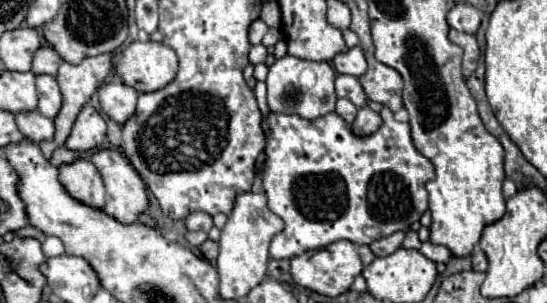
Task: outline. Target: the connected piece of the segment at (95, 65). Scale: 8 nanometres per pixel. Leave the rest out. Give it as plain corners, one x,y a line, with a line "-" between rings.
104,53
104,55
96,55
96,57
86,57
80,65
68,65
68,63
62,63
60,65
60,71
58,71
58,85
60,85
60,91
62,91
62,109
56,117
56,135
54,135
54,141
52,143
40,143
40,149
44,153
46,159
50,159
52,151
62,147
64,141
68,139
70,131
72,131
72,125
80,113
80,109
90,101
90,97
96,93
96,89
104,83
104,79
108,77
110,73
110,55

